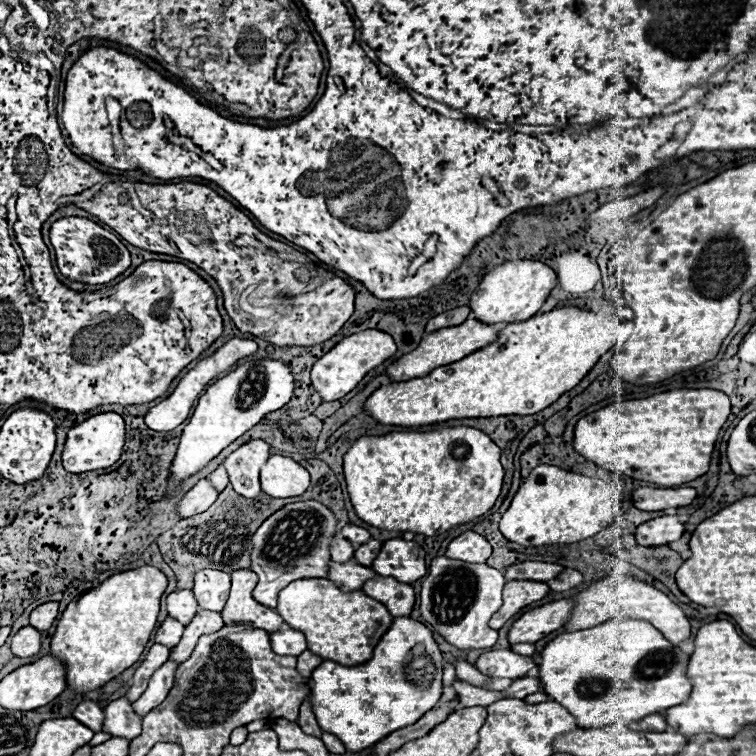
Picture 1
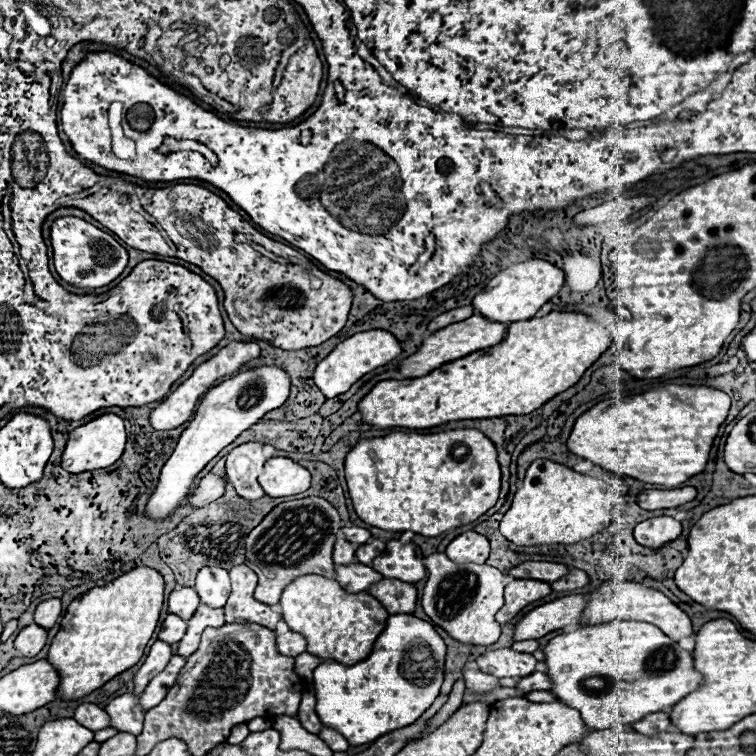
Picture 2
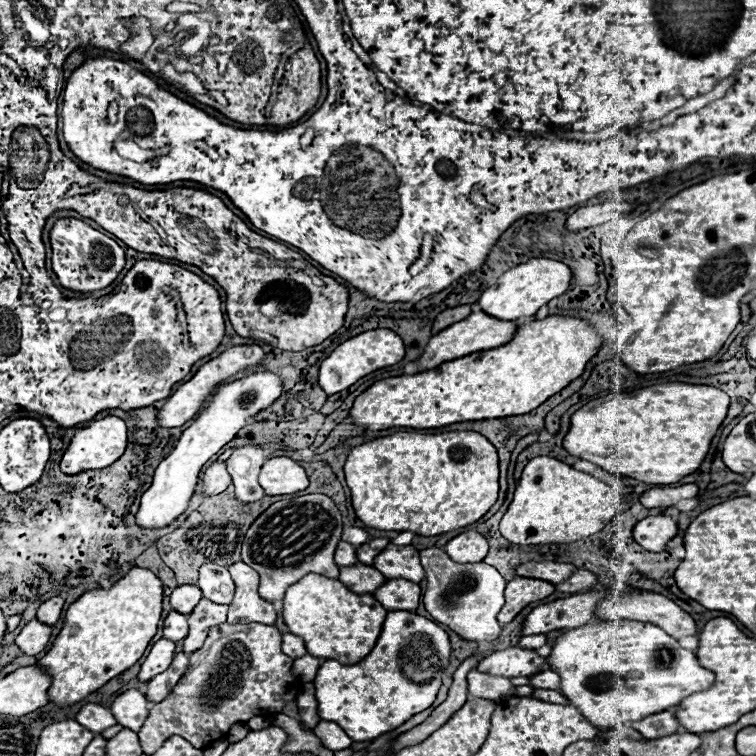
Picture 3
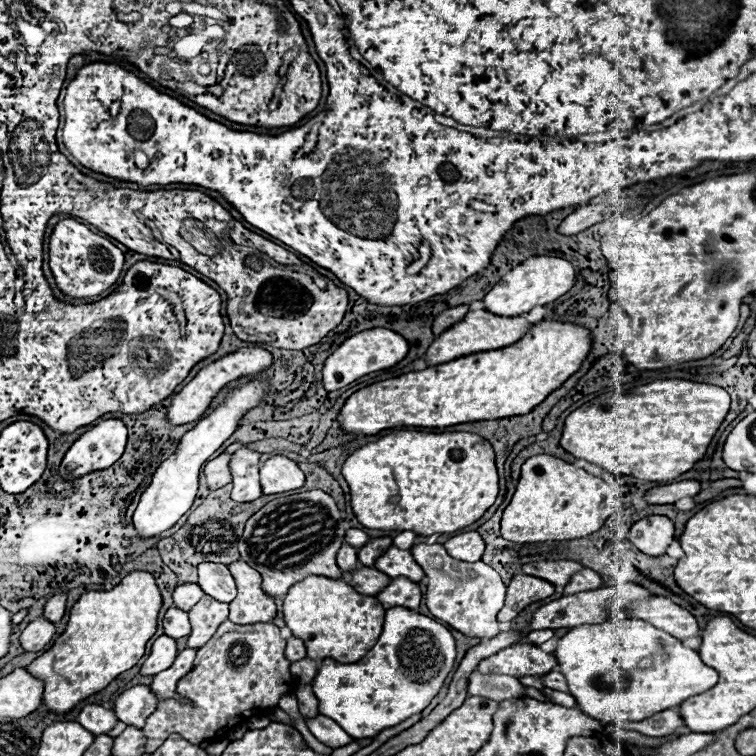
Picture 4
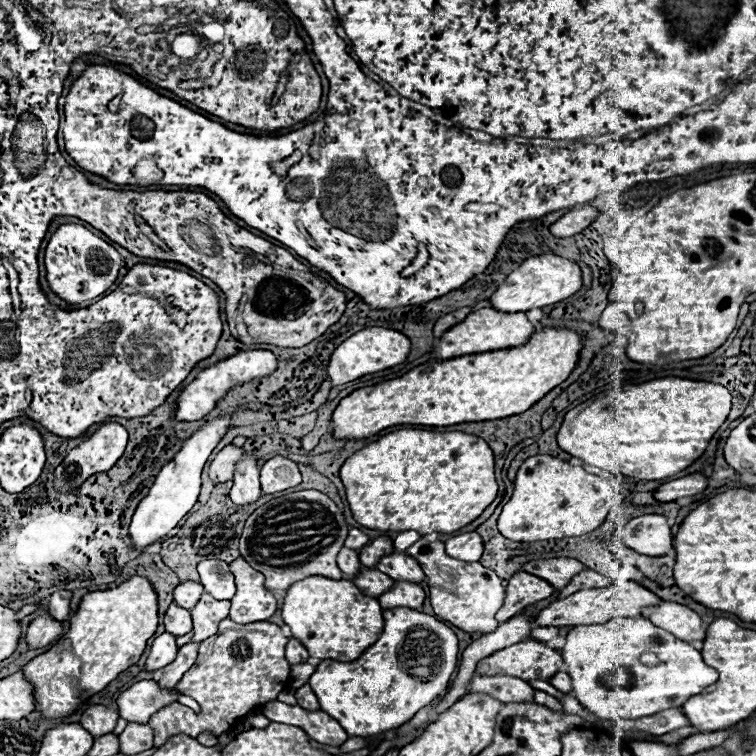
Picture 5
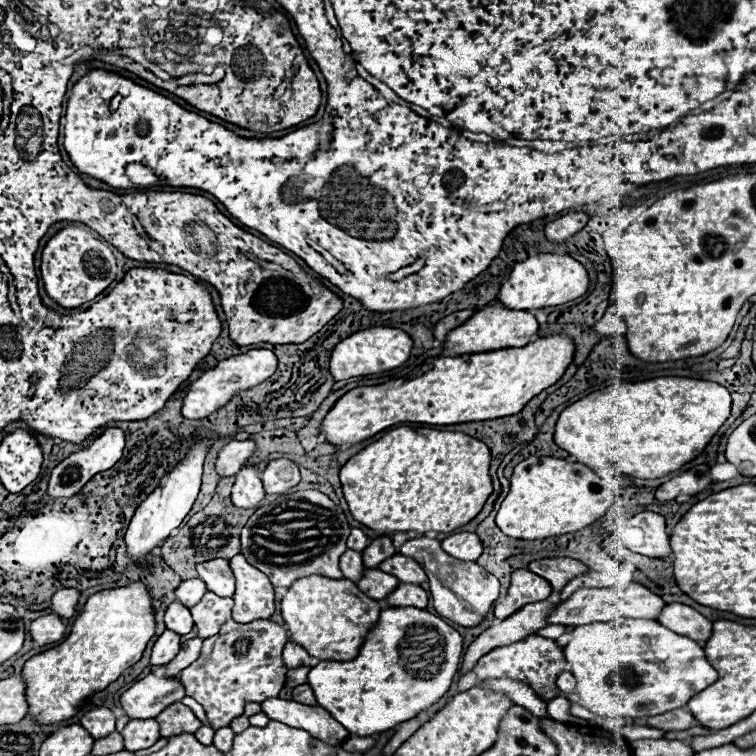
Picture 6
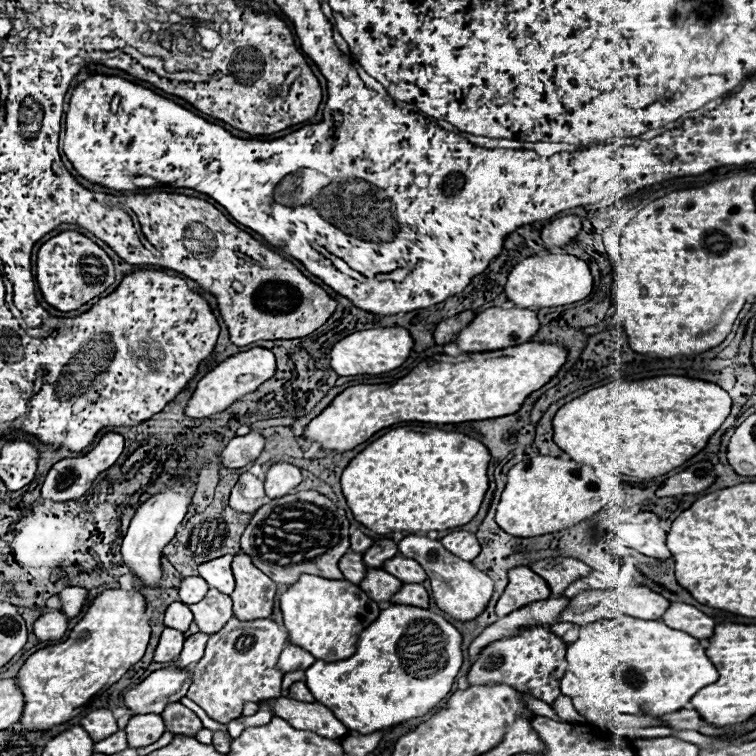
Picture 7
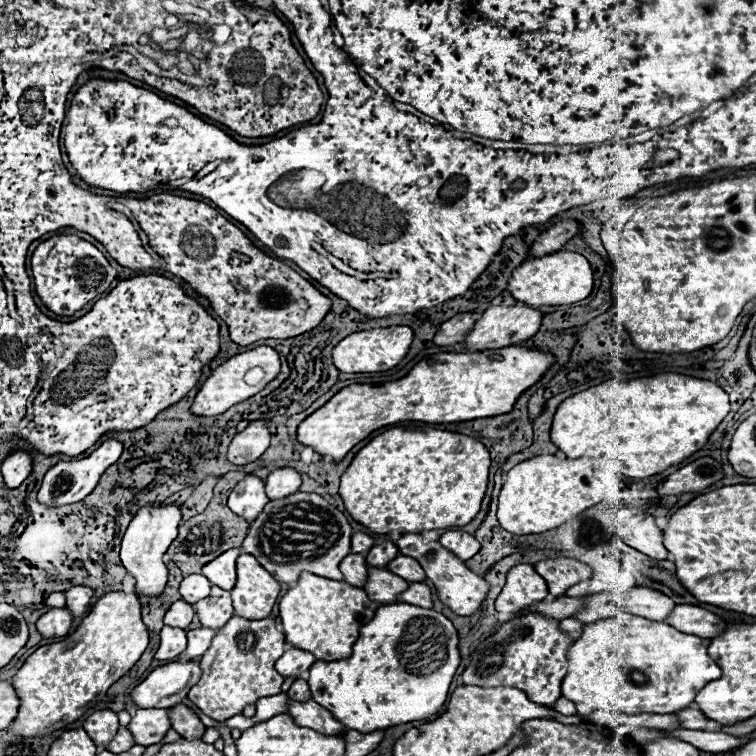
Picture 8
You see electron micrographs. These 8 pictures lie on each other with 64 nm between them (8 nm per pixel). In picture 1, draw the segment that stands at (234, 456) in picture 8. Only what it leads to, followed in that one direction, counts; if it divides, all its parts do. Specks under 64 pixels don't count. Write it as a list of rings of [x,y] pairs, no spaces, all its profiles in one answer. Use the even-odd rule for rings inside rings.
[[[204,478],[192,490],[188,490],[186,496],[178,502],[178,514],[182,518],[190,518],[198,512],[204,512],[204,510],[208,510],[208,506],[214,504],[218,494],[220,492],[216,492],[216,488]]]

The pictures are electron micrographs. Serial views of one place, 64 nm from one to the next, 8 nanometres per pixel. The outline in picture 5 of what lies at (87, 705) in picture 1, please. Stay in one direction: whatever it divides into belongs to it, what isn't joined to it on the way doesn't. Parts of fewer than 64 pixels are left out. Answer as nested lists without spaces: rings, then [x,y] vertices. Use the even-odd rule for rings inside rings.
[[[90,706],[82,718],[80,718],[80,724],[94,736],[104,736],[104,734],[110,734],[116,726],[116,720],[118,720],[118,714],[108,710],[106,706]]]

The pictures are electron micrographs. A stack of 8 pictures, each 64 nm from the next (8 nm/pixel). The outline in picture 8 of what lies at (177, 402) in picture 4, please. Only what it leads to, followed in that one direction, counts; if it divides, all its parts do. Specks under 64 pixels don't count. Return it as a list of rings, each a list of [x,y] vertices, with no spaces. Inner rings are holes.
[[[258,346],[258,348],[254,348],[254,350],[236,354],[236,356],[232,356],[230,360],[226,360],[222,366],[218,366],[218,368],[208,376],[208,380],[202,384],[200,392],[196,394],[194,404],[192,404],[190,410],[192,410],[194,414],[200,414],[200,416],[224,414],[228,408],[232,408],[232,406],[236,406],[236,404],[252,398],[254,394],[258,394],[258,392],[260,392],[262,388],[266,388],[268,382],[272,382],[278,374],[280,374],[280,356],[278,356],[278,352],[276,352],[274,348],[270,348],[270,346]],[[254,366],[260,366],[260,368],[264,368],[264,372],[266,372],[266,378],[264,378],[258,386],[250,386],[250,384],[244,382],[246,372],[248,372],[250,368],[254,368]]]

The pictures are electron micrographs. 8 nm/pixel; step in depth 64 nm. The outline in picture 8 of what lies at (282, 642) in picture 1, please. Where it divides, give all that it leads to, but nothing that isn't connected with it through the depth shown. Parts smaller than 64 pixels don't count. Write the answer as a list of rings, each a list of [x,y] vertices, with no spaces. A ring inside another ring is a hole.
[[[290,648],[286,650],[278,662],[276,662],[276,672],[282,674],[284,678],[300,678],[306,670],[310,670],[310,666],[316,662],[316,658],[310,652],[298,650],[298,648]]]

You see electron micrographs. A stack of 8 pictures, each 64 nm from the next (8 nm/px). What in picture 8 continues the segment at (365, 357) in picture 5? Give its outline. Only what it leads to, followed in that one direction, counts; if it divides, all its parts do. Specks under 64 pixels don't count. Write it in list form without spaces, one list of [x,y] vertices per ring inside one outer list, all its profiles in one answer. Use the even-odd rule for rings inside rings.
[[[390,326],[390,328],[372,328],[372,330],[362,330],[356,334],[350,334],[344,338],[332,352],[334,364],[340,372],[384,372],[394,368],[408,352],[412,344],[414,332],[408,326]]]

